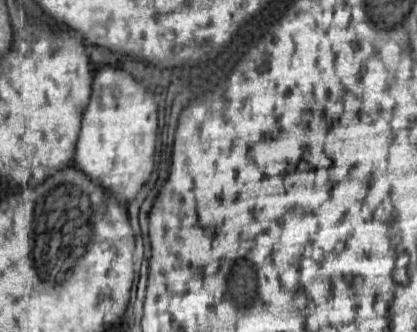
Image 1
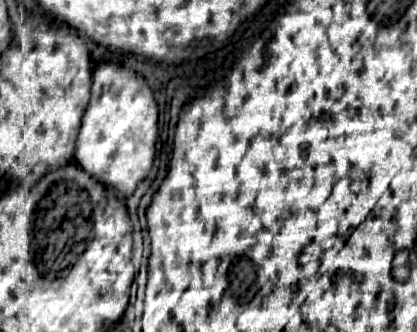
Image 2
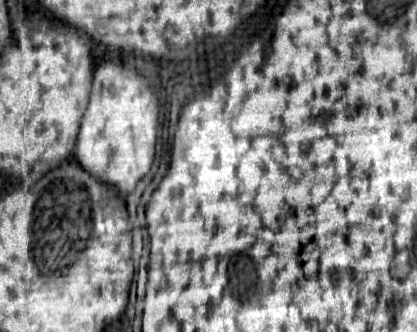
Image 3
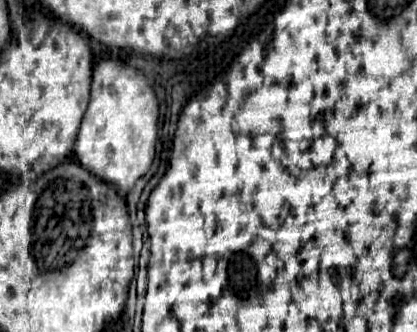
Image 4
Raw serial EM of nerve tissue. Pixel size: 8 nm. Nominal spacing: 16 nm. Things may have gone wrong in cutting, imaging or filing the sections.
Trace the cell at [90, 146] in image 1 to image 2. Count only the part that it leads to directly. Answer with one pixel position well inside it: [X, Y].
[117, 144]

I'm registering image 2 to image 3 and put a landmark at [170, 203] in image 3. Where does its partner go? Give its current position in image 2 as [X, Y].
[170, 203]

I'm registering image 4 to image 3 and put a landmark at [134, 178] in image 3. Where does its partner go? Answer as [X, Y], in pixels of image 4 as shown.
[134, 178]

